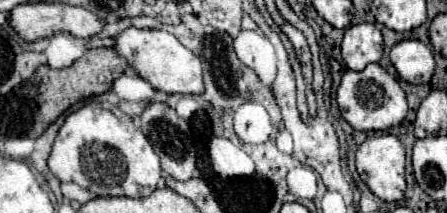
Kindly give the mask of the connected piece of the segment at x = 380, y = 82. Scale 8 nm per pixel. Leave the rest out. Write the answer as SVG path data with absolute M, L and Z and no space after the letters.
M368 64L362 72L346 70L342 74L342 82L336 94L336 104L340 110L340 116L360 132L380 132L388 130L392 126L398 126L408 112L406 104L406 94L400 88L398 80L392 78L380 64Z

